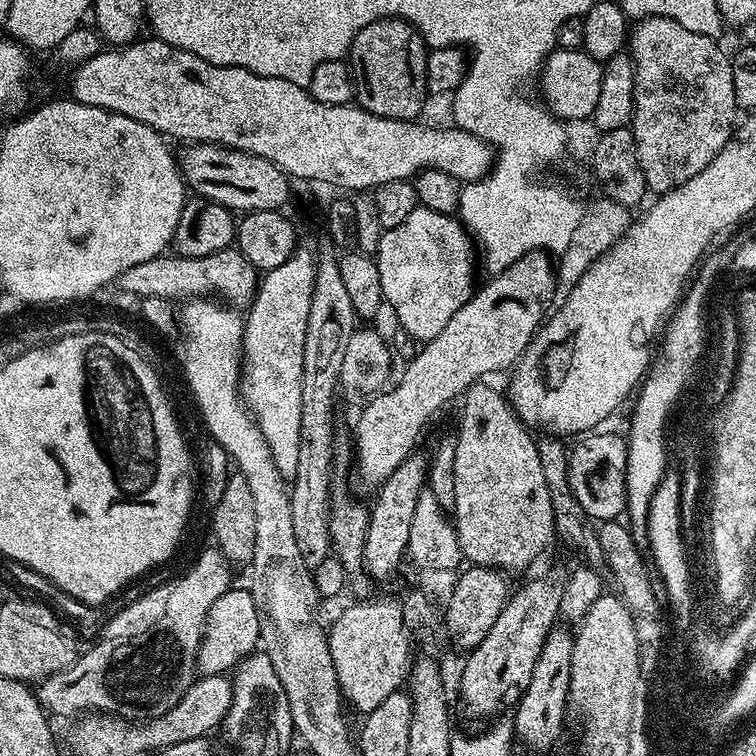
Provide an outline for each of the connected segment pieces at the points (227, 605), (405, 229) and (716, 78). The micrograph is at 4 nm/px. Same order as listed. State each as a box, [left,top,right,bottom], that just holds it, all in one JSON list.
[[196,587,260,676],[374,206,478,342],[630,16,737,194]]

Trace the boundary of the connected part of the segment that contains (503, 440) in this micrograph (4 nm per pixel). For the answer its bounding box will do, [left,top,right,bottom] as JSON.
[454,382,557,573]

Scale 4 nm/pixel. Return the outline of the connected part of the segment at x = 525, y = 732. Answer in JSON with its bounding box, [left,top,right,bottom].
[514,626,574,752]

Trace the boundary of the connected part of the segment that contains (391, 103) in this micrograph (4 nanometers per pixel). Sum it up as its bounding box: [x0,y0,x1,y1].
[346,18,429,120]

